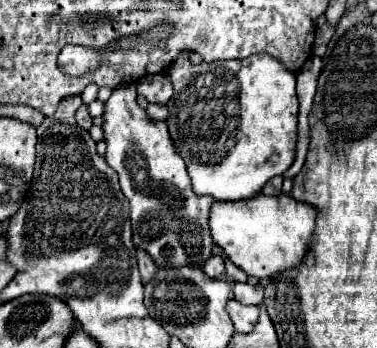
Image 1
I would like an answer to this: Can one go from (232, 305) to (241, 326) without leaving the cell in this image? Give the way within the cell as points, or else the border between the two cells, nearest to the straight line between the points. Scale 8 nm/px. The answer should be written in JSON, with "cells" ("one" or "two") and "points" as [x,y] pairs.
{"cells":"one","points":[[235,316]]}

